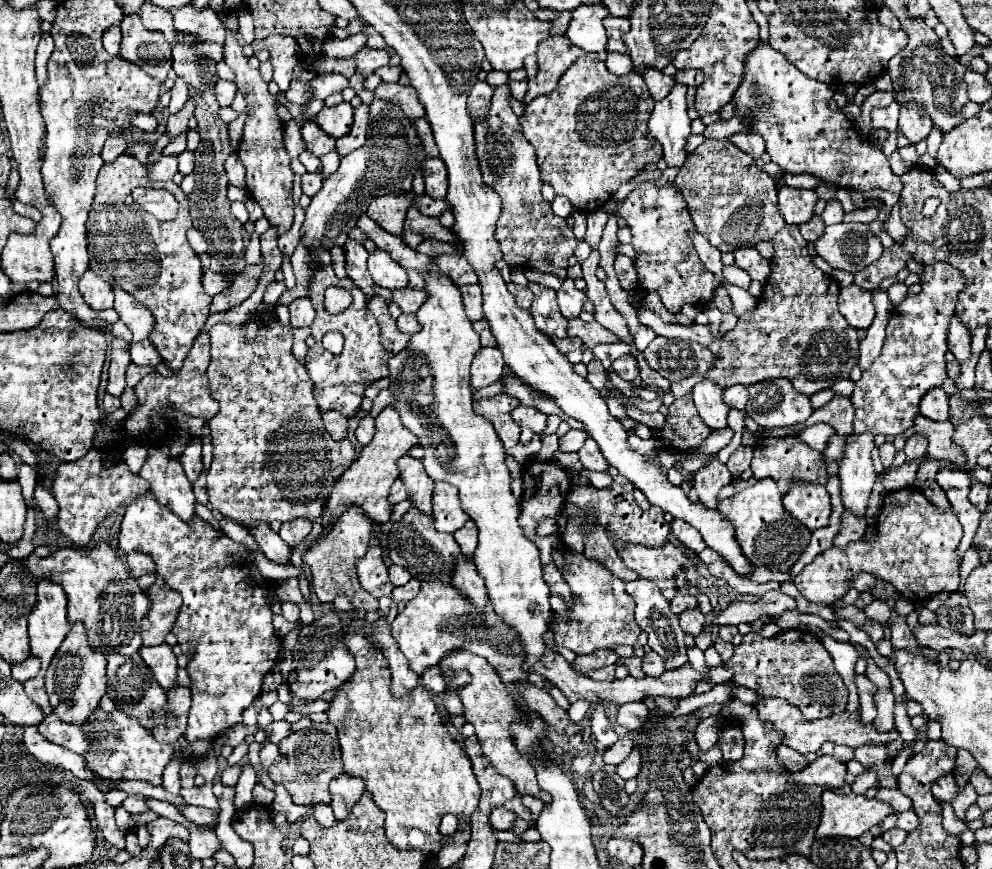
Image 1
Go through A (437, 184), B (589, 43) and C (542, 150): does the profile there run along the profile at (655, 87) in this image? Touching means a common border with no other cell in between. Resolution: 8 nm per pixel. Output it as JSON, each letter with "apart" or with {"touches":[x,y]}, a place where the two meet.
{"A":"apart","B":"apart","C":{"touches":[647,89]}}

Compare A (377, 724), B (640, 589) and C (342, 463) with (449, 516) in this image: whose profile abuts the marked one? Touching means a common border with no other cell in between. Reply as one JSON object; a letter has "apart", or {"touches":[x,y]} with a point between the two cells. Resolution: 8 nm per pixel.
{"A":"apart","B":"apart","C":"apart"}

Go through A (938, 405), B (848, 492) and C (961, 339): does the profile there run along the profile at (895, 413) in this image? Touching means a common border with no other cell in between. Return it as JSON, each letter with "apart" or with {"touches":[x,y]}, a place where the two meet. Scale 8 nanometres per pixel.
{"A":{"touches":[923,397]},"B":{"touches":[864,432]},"C":{"touches":[946,332]}}

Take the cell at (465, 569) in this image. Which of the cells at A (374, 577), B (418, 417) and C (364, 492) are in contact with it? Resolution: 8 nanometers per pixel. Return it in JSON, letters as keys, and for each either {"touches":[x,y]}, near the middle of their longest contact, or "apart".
{"A":"apart","B":{"touches":[481,577]},"C":"apart"}

